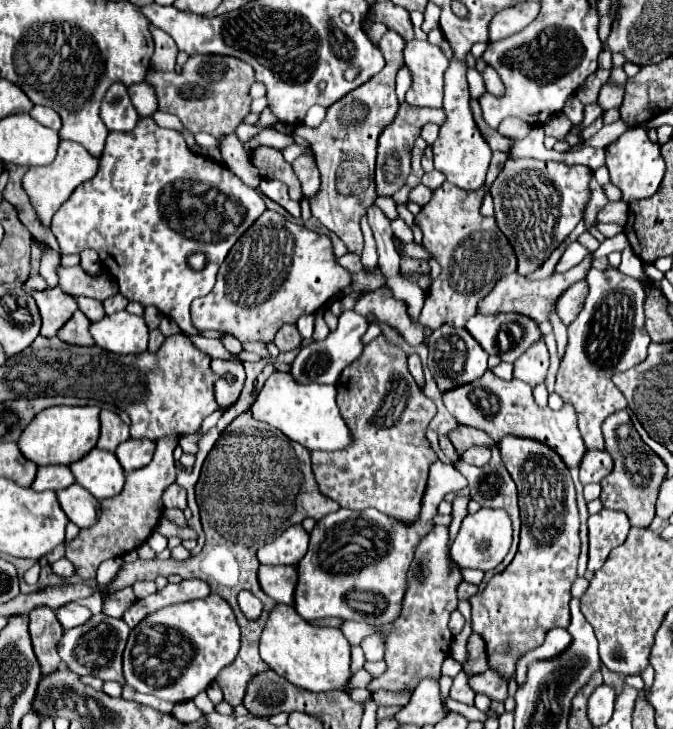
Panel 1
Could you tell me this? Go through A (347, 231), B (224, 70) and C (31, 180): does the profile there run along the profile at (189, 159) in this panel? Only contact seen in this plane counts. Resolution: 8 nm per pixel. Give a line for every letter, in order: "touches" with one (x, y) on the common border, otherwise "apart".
A: apart
B: touches (237, 176)
C: touches (73, 191)

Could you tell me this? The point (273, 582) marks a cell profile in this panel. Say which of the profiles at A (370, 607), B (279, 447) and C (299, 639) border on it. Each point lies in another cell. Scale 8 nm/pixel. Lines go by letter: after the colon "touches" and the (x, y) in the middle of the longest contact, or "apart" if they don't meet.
A: touches (295, 586)
B: touches (262, 589)
C: touches (285, 603)

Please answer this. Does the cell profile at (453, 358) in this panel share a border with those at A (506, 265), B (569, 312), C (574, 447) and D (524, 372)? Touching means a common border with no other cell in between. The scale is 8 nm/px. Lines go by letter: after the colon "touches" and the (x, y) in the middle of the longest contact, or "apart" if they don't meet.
A: touches (449, 325)
B: apart
C: touches (465, 384)
D: apart

